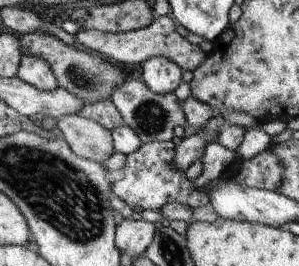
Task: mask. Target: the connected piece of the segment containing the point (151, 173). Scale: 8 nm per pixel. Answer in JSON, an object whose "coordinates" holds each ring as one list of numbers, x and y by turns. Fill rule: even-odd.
{"coordinates":[[171,141,142,143,135,152,126,156,125,178,112,183,113,194,119,196,137,212,145,209,159,211,163,205,169,203,179,203,191,208,207,204,210,206,208,191,213,182,196,188,185,172,172,167,174,156,175,146]]}

